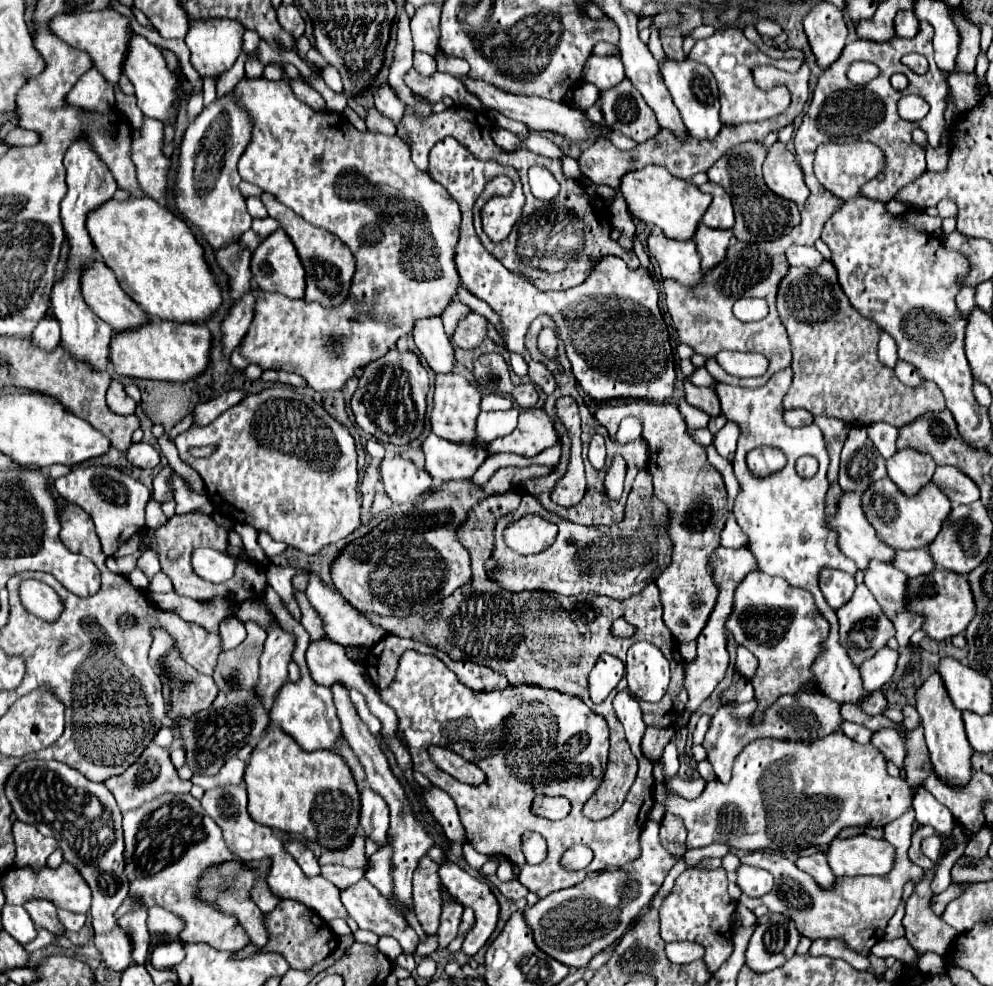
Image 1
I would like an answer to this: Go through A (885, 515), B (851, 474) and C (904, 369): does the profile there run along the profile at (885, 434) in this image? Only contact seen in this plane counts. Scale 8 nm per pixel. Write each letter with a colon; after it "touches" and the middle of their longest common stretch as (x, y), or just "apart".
A: apart
B: touches (874, 444)
C: apart

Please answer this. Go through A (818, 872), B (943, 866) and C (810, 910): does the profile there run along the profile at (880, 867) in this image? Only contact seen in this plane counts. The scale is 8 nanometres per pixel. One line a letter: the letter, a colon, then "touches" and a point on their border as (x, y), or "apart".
A: touches (830, 866)
B: apart
C: touches (877, 875)

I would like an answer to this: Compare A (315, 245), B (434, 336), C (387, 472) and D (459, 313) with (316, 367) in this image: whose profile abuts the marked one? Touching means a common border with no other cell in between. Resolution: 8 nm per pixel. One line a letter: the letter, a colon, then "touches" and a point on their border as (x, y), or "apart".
A: touches (328, 231)
B: touches (423, 319)
C: apart
D: touches (447, 305)

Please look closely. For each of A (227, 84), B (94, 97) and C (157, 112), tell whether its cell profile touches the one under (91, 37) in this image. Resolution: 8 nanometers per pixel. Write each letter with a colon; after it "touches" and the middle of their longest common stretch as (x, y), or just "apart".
A: apart
B: touches (103, 75)
C: touches (127, 52)

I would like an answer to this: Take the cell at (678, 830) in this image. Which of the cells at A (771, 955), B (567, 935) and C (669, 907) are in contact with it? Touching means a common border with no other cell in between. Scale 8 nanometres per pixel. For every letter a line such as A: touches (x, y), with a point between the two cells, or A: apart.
A: apart
B: touches (659, 833)
C: apart

